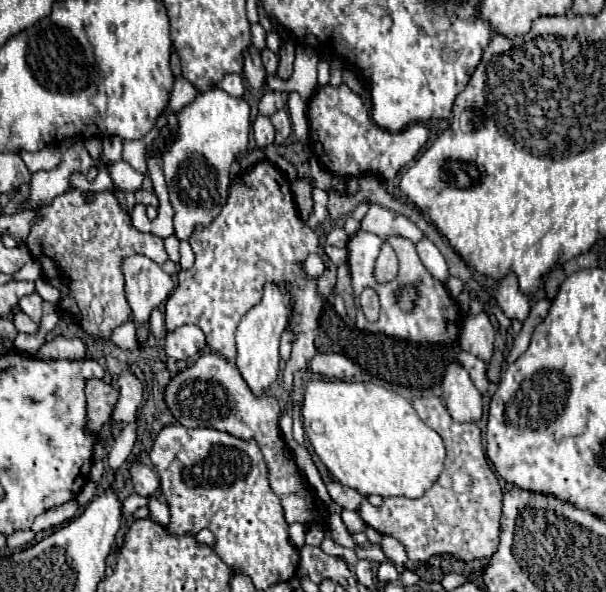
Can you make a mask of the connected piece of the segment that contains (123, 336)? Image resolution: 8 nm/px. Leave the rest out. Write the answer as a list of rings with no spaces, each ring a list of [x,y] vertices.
[[[124,323],[120,325],[114,335],[112,335],[112,343],[118,345],[120,349],[136,349],[140,343],[138,343],[138,337],[136,337],[136,327],[134,323]]]

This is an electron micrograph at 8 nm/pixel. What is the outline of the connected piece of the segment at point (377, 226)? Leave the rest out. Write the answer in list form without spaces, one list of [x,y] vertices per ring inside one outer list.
[[[370,205],[366,217],[362,219],[362,231],[370,231],[382,239],[390,235],[400,235],[414,243],[418,243],[424,237],[422,231],[410,219],[392,213],[382,205]]]

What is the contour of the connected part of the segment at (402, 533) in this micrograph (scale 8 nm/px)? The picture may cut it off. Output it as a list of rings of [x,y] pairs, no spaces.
[[[416,397],[412,405],[420,419],[444,439],[444,471],[420,499],[388,497],[382,507],[362,501],[358,507],[360,519],[376,531],[396,537],[414,563],[426,563],[432,555],[450,555],[462,561],[490,559],[498,547],[502,487],[488,465],[478,425],[450,419],[446,405],[438,397]]]

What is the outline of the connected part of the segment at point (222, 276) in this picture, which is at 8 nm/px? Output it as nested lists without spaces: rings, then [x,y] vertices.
[[[258,161],[248,173],[242,177],[236,177],[232,181],[232,191],[230,197],[218,215],[218,219],[208,225],[208,227],[198,227],[194,235],[190,237],[190,245],[196,255],[196,263],[188,271],[178,273],[178,289],[170,295],[166,303],[166,331],[174,331],[186,323],[198,325],[206,341],[212,349],[216,349],[226,361],[234,363],[236,355],[236,343],[234,343],[234,333],[248,309],[252,309],[256,303],[262,299],[262,291],[266,283],[274,283],[282,287],[282,291],[288,291],[292,295],[292,309],[288,315],[288,329],[296,335],[292,343],[292,359],[294,359],[294,369],[286,369],[286,381],[290,381],[292,373],[296,369],[304,369],[306,363],[314,357],[316,347],[314,347],[314,337],[318,335],[318,321],[320,313],[324,309],[326,297],[318,293],[316,289],[316,279],[310,279],[304,273],[304,261],[310,253],[318,251],[318,235],[302,227],[302,219],[298,217],[298,211],[286,211],[286,185],[282,177],[274,177],[272,173],[278,173],[278,169],[270,161]]]

